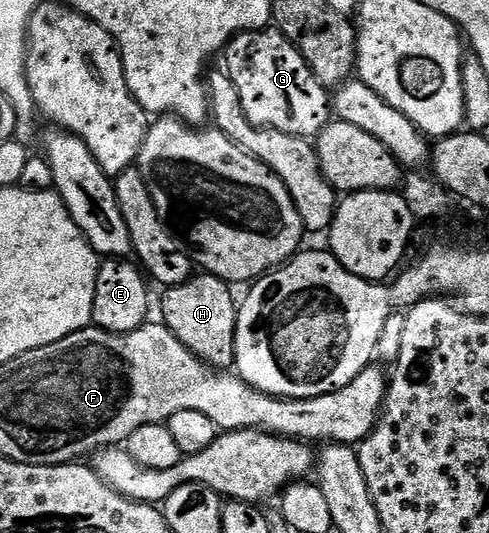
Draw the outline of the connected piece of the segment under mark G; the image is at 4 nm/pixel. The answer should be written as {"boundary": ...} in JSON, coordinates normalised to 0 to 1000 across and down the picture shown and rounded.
{"boundary":[[[546,51],[517,62],[491,62],[483,69],[472,69],[468,83],[460,86],[460,99],[460,135],[470,139],[474,156],[491,178],[499,216],[507,216],[517,235],[581,246],[589,253],[642,261],[677,225],[679,182],[669,161],[654,158],[646,141],[638,141],[630,118],[618,109],[601,79],[569,60],[566,53]]]}

